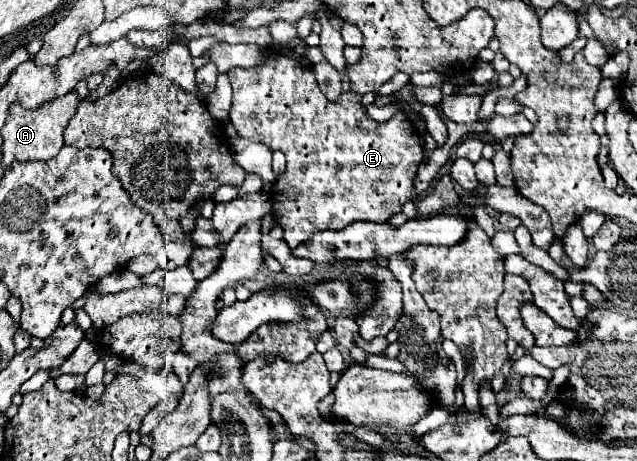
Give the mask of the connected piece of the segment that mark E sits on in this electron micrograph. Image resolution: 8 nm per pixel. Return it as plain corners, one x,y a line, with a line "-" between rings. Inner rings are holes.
275,50
269,52
263,64
253,68
231,68
227,74
233,86
229,120
233,122
237,134
241,138
261,142
271,150
281,150
287,158
287,170
271,188
271,202
273,216
285,230
283,240
291,250
319,230
341,230
357,220
387,222
393,214
401,212
405,202
415,200
413,182
425,148
419,132
403,112
397,112
387,122
375,122
362,116
362,109
357,110
362,95
352,90
342,93
341,100
331,102
319,90
315,70
311,66
301,66
293,58

